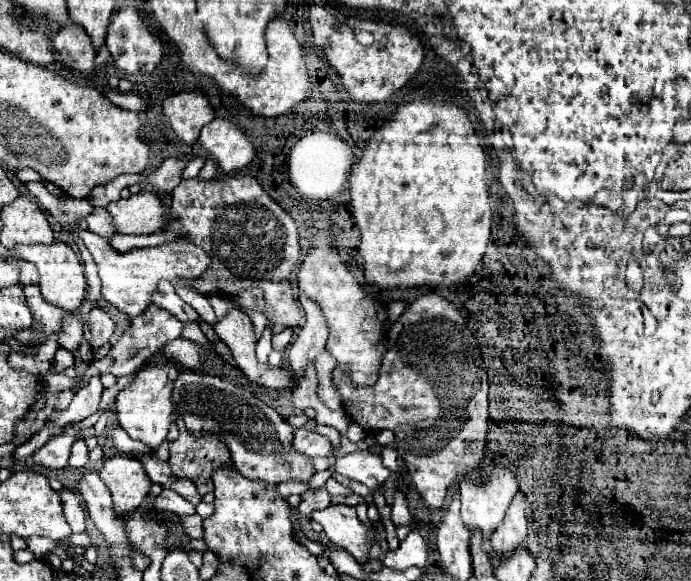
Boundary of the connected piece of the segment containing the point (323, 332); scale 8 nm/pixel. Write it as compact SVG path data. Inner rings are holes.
M299 293L299 301L305 309L305 325L299 329L287 353L289 367L295 373L295 377L303 375L305 365L311 363L317 357L317 353L325 349L327 343L327 321L321 309L317 309L317 303L309 301L305 293Z

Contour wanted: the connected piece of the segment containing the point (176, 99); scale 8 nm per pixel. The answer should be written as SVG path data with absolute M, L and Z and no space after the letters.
M181 91L163 101L163 111L171 121L173 131L191 145L197 141L201 127L215 119L215 111L201 91Z

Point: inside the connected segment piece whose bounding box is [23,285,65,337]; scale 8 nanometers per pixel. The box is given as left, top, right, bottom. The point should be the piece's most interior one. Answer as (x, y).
(50, 317)

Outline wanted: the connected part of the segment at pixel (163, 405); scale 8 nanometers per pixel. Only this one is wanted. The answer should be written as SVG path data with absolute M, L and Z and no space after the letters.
M151 361L145 363L135 379L119 391L117 395L117 409L119 409L119 425L129 433L131 439L147 443L151 449L157 449L171 425L171 415L173 415L173 403L171 403L171 391L173 391L173 381L177 379L177 365L175 363L161 363L161 361Z

